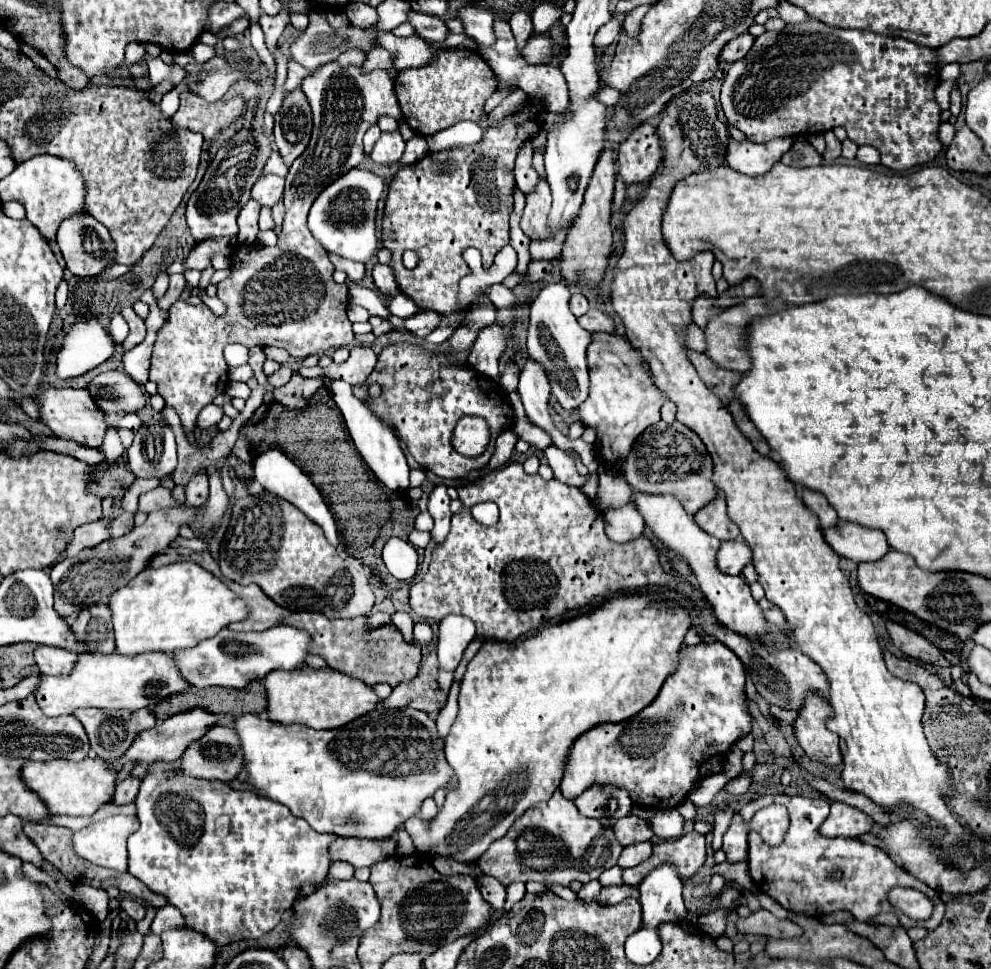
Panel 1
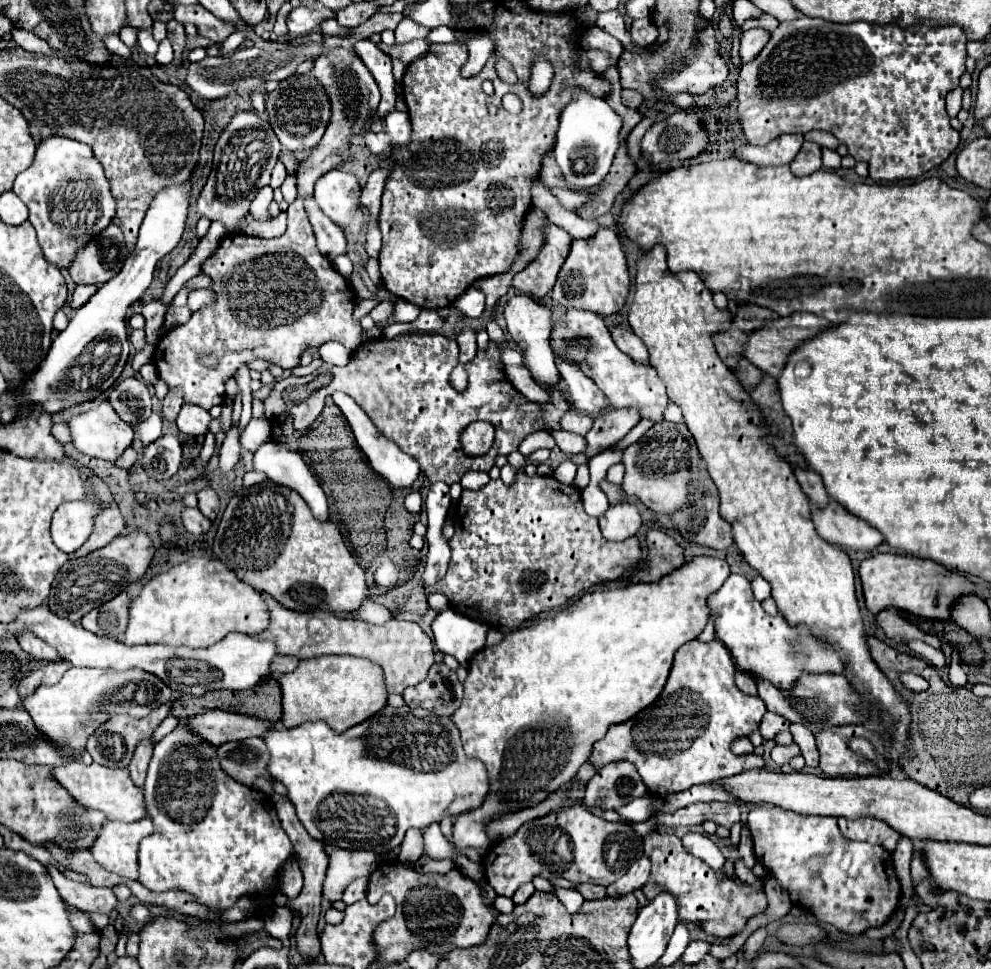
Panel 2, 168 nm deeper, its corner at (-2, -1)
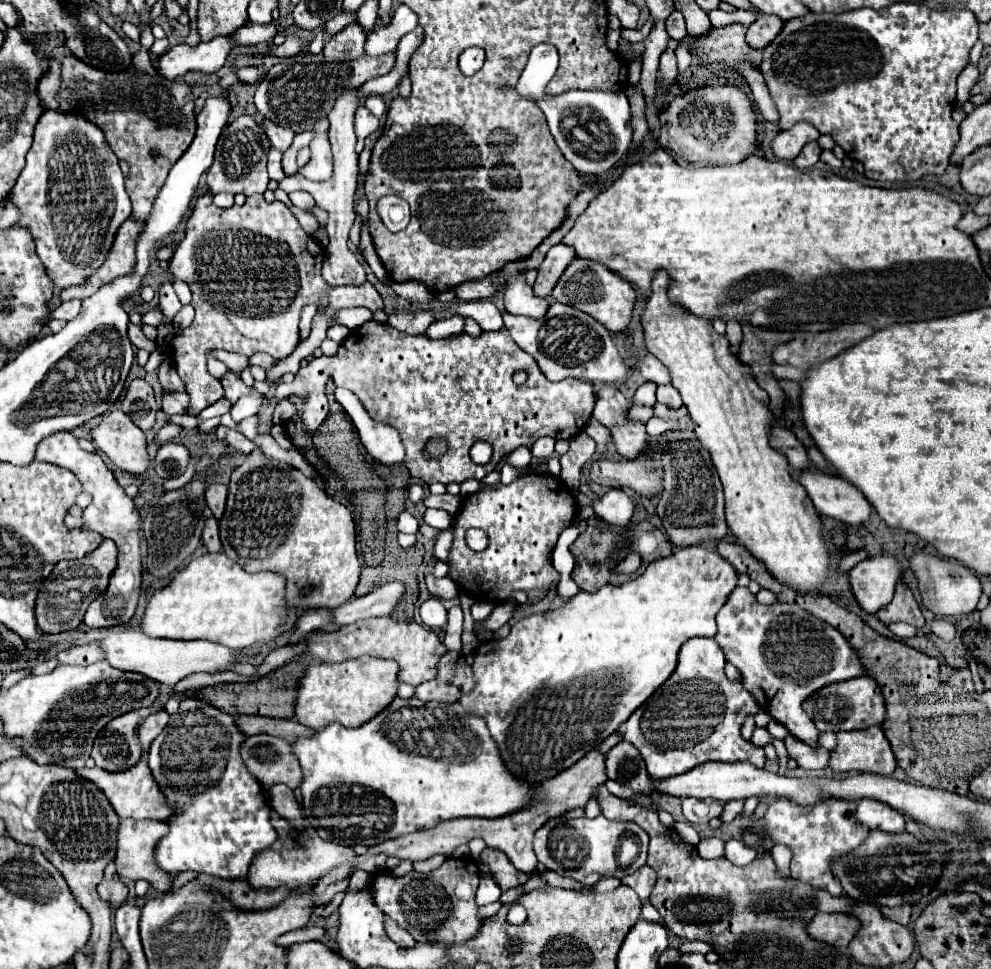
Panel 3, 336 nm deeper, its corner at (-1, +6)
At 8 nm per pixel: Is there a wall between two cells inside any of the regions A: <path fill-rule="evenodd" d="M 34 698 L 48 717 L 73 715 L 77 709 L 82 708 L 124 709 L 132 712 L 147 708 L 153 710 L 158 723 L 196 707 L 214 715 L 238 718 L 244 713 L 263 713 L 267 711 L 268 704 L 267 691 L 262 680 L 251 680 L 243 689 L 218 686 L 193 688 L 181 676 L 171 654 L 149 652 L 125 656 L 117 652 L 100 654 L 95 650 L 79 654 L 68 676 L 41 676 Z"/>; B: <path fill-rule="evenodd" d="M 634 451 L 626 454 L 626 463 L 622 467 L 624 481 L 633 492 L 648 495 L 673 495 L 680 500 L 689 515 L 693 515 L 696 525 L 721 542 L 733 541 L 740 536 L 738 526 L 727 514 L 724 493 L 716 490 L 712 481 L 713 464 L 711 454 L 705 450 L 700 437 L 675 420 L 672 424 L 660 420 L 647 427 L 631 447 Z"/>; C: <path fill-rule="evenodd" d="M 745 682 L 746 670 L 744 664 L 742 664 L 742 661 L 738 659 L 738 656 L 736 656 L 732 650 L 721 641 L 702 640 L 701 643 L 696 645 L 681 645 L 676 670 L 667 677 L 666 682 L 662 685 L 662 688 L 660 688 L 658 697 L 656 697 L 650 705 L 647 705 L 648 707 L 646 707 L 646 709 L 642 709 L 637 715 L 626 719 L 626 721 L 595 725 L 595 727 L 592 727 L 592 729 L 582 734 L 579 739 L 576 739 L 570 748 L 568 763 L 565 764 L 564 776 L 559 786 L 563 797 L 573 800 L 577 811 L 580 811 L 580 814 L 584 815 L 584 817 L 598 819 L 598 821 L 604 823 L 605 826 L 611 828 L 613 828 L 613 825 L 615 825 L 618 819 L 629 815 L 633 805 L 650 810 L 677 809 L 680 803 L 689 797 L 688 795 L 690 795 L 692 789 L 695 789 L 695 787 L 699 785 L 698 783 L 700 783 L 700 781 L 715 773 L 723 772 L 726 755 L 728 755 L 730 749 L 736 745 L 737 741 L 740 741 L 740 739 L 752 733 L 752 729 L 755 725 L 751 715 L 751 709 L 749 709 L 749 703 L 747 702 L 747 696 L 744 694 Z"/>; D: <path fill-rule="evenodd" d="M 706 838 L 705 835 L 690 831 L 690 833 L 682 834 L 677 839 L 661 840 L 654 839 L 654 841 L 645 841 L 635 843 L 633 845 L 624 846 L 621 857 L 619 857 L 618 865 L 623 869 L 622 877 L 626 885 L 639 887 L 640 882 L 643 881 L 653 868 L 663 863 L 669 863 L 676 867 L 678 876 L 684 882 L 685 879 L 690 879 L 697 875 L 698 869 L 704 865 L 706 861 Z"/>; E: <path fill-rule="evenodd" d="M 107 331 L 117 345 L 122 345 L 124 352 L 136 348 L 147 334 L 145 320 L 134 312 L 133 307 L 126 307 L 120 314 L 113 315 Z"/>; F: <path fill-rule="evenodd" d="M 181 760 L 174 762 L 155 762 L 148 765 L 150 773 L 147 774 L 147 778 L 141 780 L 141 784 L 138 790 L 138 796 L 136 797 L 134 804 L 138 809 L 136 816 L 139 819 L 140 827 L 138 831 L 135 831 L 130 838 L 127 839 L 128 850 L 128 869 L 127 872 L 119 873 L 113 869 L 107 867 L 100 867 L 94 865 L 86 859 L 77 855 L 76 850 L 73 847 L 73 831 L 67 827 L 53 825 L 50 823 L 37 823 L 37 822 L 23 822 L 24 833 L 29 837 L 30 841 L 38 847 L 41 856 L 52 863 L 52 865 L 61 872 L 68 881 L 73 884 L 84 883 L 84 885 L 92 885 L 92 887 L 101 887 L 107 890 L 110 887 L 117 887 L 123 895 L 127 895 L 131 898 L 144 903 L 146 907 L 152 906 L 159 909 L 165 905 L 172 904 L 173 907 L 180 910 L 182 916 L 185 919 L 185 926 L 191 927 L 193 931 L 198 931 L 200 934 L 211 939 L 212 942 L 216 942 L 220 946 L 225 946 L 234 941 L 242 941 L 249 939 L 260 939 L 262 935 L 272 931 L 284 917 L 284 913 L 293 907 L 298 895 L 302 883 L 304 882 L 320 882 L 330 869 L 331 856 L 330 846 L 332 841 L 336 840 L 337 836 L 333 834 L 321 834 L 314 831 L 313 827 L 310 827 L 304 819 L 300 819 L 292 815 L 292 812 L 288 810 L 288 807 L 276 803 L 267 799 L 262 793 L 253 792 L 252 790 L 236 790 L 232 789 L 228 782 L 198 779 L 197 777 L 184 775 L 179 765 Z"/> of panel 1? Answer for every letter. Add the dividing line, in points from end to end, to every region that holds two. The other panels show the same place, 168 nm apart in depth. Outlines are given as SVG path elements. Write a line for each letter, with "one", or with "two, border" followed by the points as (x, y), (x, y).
A: two, border (191, 687), (163, 698), (154, 709)
B: two, border (717, 490), (716, 496), (693, 515)
C: two, border (573, 800), (595, 783), (600, 785), (609, 783), (622, 787), (634, 804)
D: two, border (653, 841), (651, 853), (642, 862), (623, 870)
E: two, border (121, 313), (129, 327), (121, 344)
F: two, border (127, 872), (141, 882), (144, 882), (156, 893), (161, 894), (169, 903)

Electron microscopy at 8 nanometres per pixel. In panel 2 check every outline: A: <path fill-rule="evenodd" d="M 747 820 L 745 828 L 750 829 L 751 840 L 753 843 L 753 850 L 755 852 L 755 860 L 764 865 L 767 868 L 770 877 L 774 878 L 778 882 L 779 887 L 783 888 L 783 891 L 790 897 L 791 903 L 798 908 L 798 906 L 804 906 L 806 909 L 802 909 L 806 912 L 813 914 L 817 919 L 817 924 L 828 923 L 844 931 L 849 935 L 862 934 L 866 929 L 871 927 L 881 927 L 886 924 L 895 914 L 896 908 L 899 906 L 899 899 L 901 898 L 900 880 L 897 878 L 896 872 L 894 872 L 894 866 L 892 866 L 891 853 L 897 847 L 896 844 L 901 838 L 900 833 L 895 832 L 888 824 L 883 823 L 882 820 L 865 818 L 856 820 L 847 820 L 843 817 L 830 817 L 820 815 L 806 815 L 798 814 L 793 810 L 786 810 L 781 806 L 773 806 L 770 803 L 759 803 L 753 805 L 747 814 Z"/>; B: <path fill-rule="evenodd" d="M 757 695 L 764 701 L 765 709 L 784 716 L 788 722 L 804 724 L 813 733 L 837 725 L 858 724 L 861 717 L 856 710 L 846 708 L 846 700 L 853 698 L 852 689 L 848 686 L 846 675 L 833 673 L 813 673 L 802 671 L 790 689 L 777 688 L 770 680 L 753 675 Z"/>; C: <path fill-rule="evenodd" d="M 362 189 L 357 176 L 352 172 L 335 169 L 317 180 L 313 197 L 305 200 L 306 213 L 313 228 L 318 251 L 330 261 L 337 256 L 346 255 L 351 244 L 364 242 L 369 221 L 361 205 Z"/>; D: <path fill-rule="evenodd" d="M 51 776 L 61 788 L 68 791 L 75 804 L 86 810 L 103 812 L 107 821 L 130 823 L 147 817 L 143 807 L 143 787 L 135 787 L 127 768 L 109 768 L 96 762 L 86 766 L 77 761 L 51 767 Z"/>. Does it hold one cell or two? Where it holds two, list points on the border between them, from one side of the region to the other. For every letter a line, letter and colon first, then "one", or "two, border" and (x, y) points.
A: two, border (837, 819), (837, 827), (848, 838), (879, 844), (891, 852)
B: one
C: two, border (313, 196), (319, 209), (340, 228), (343, 236), (350, 244)
D: one

